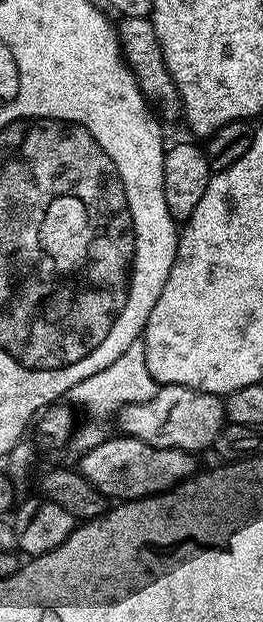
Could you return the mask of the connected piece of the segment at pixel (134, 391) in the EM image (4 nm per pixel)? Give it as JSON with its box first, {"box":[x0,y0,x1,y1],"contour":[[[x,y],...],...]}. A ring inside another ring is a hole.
{"box":[65,341,160,457],"contour":[[[139,341],[128,345],[128,349],[124,349],[124,353],[120,353],[120,357],[116,357],[116,361],[108,365],[108,369],[100,369],[100,373],[92,373],[91,377],[86,377],[78,385],[74,385],[65,395],[65,400],[69,404],[76,403],[85,407],[89,417],[92,418],[83,425],[81,422],[80,430],[70,438],[68,449],[71,449],[74,456],[81,457],[88,449],[94,449],[96,445],[100,445],[101,441],[113,435],[117,413],[130,403],[139,403],[156,397],[159,386],[160,384],[152,377],[152,373],[148,373],[145,342]]]}

